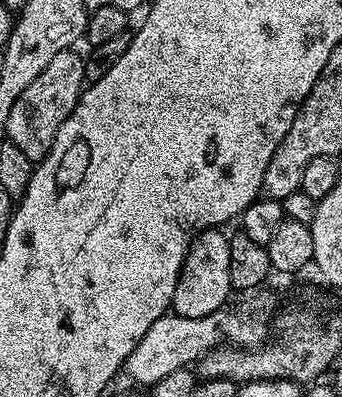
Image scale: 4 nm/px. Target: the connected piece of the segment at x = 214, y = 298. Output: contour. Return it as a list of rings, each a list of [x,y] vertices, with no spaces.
[[[222,229],[202,230],[196,234],[194,240],[187,246],[187,255],[183,261],[183,267],[177,280],[177,288],[173,292],[171,310],[186,318],[204,318],[210,314],[224,309],[228,305],[227,297],[233,294],[231,281],[229,280],[229,238]]]

